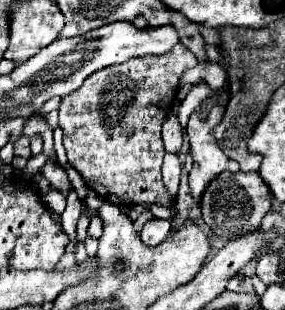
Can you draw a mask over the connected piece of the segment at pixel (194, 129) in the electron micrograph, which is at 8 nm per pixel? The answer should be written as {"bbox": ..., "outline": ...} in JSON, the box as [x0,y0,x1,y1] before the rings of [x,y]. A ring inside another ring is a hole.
{"bbox":[185,89,239,203],"outline":[[[223,89],[213,91],[213,95],[211,95],[209,99],[205,99],[205,101],[191,113],[191,119],[189,119],[187,127],[185,127],[185,131],[187,131],[187,135],[189,135],[189,143],[191,143],[191,153],[193,153],[193,169],[189,171],[189,187],[191,187],[191,193],[193,193],[193,197],[195,197],[197,203],[199,203],[199,199],[201,199],[205,187],[209,185],[209,181],[211,181],[215,175],[219,175],[221,171],[227,171],[227,169],[233,171],[233,173],[239,171],[237,161],[229,159],[229,157],[221,151],[221,147],[217,147],[217,141],[215,141],[215,135],[213,135],[215,127],[217,127],[217,125],[221,123],[221,119],[223,119],[223,111],[225,111],[223,105],[217,105],[221,91],[223,91]],[[201,107],[205,107],[205,117],[201,117],[201,113],[199,113]]]}

